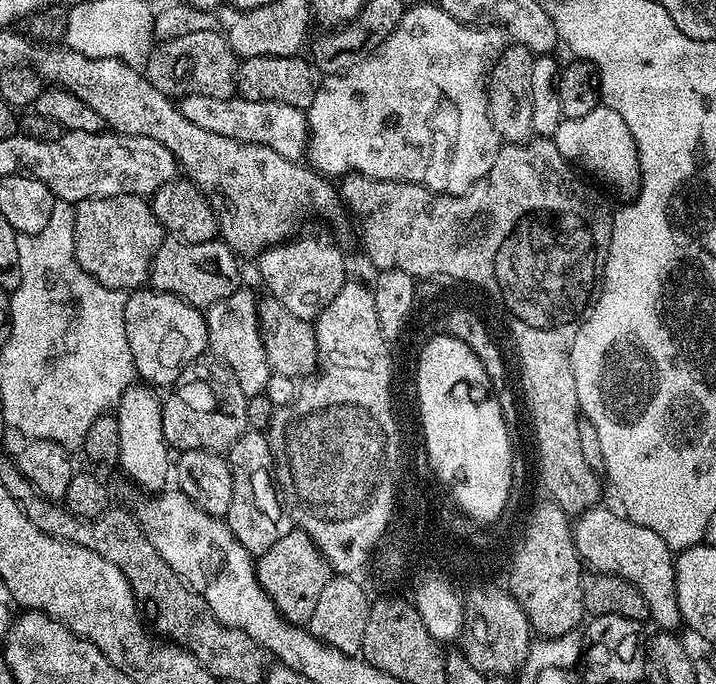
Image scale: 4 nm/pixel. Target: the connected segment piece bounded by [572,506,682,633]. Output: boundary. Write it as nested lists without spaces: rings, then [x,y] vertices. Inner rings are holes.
[[[604,507],[587,508],[575,517],[572,537],[581,561],[585,565],[592,564],[588,566],[595,571],[609,572],[611,576],[621,576],[623,580],[633,584],[646,602],[651,623],[656,623],[657,629],[675,633],[676,627],[681,627],[682,621],[676,601],[676,562],[673,549],[668,548],[666,542],[662,542],[662,538],[654,534],[654,530],[646,530],[646,526],[638,526],[638,522],[629,520],[619,511],[611,512],[610,509]]]

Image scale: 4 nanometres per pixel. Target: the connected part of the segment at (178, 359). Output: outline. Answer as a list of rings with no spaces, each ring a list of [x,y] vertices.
[[[141,286],[129,291],[126,296],[126,342],[130,342],[130,354],[141,381],[152,386],[171,386],[176,383],[179,369],[205,355],[208,347],[208,321],[205,313],[190,302],[169,292],[157,292],[151,286]]]

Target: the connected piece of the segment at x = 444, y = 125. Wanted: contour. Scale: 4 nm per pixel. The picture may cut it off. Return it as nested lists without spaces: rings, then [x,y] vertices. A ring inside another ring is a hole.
[[[436,2],[431,4],[416,4],[405,7],[402,18],[390,38],[375,54],[360,61],[346,72],[328,74],[319,81],[314,102],[306,110],[308,113],[308,151],[307,159],[315,171],[328,178],[343,178],[349,172],[361,172],[364,176],[373,176],[376,180],[402,180],[405,184],[420,184],[432,192],[446,196],[460,196],[470,190],[494,166],[494,158],[501,146],[501,139],[496,135],[494,122],[488,113],[488,78],[494,62],[500,57],[506,47],[506,36],[499,27],[480,28],[464,24],[458,18],[452,17]]]

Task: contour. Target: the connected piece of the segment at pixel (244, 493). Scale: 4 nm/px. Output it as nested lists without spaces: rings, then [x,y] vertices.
[[[246,430],[231,448],[227,449],[226,459],[232,471],[232,501],[226,517],[228,528],[234,538],[253,557],[260,557],[263,552],[270,550],[274,542],[282,534],[282,528],[271,524],[268,520],[260,520],[260,512],[256,509],[256,491],[268,484],[268,472],[273,471],[272,452],[268,449],[268,438],[263,431]]]

